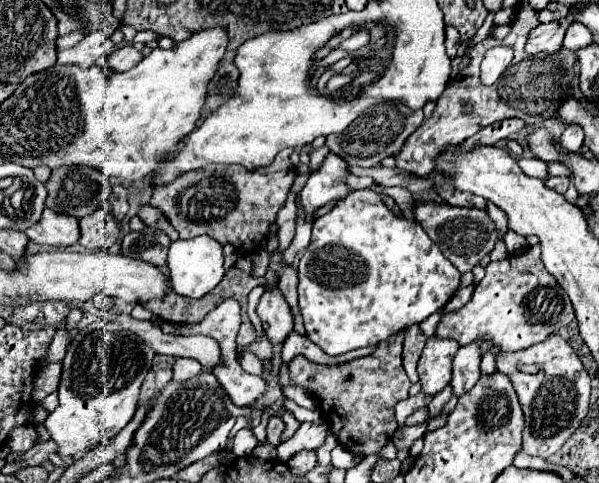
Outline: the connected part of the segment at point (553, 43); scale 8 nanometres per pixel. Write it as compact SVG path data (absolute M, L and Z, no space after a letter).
M564 18L564 20L558 20L558 22L548 22L548 24L538 24L528 40L526 40L526 54L534 56L534 54L556 54L560 48L562 48L562 40L564 40L564 34L570 26L570 20Z

